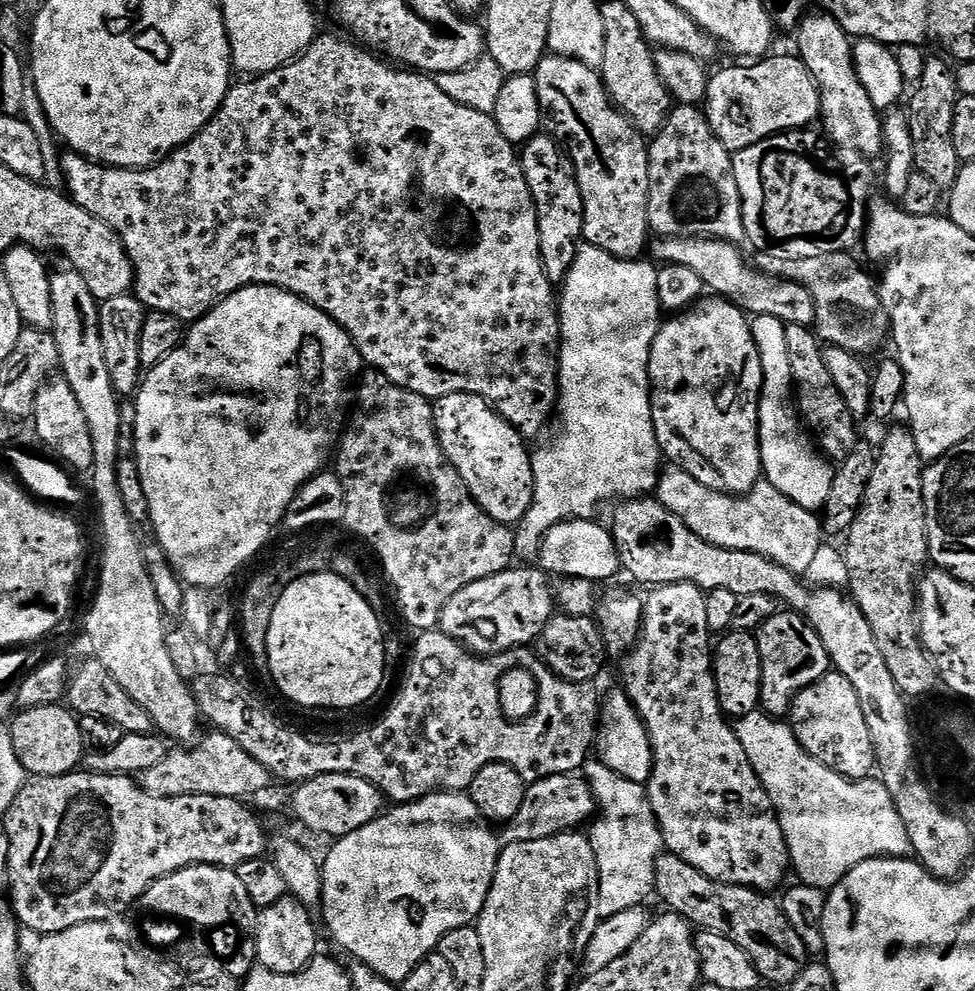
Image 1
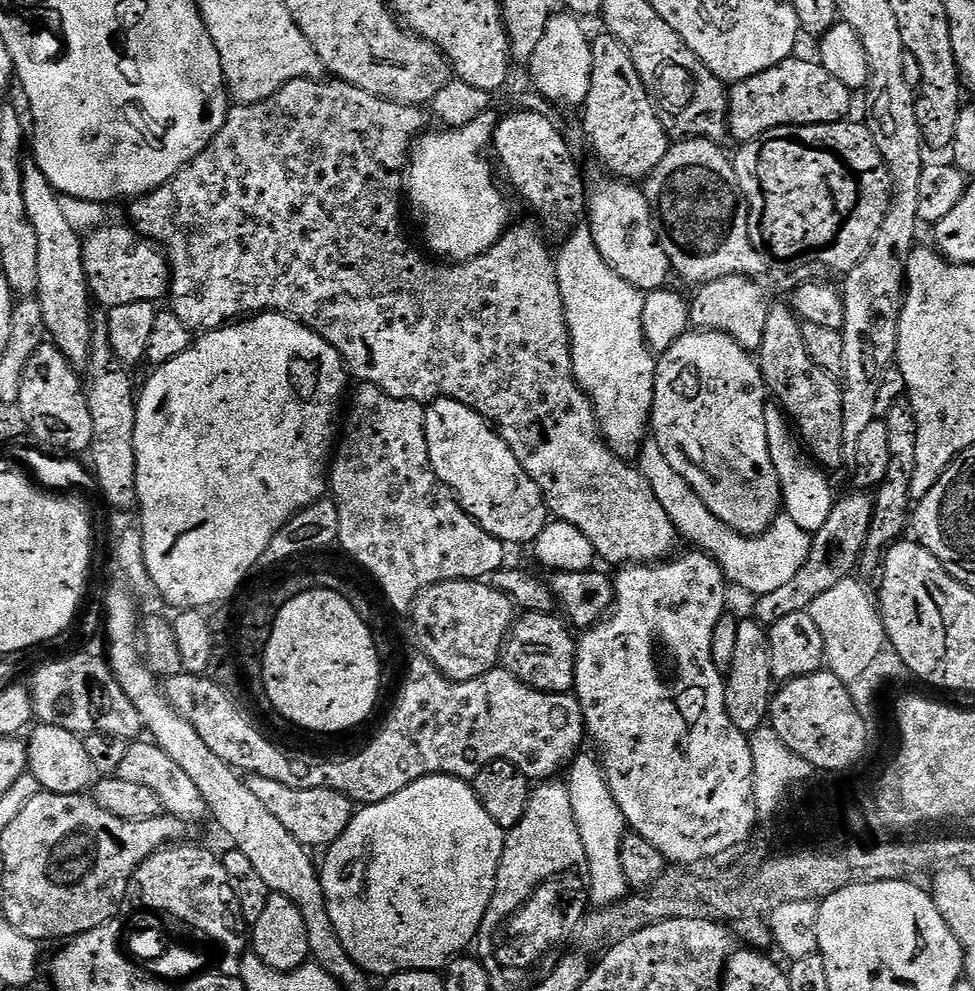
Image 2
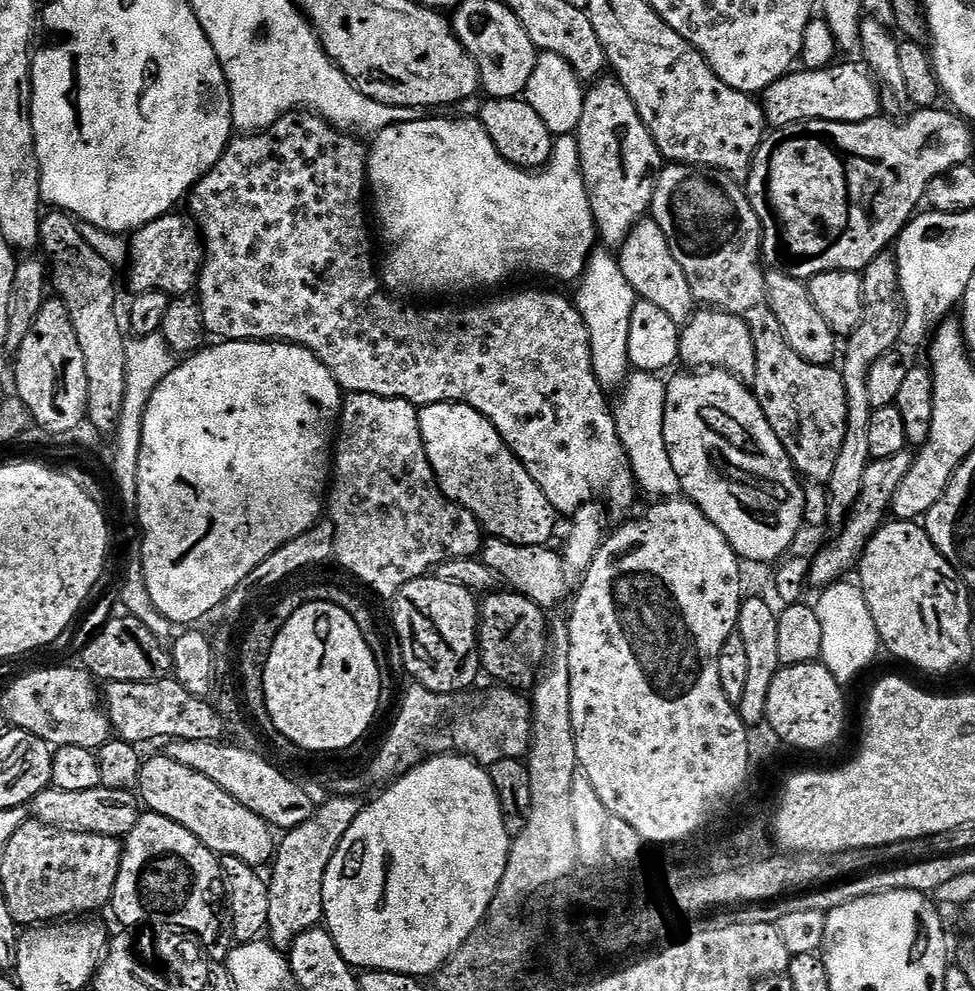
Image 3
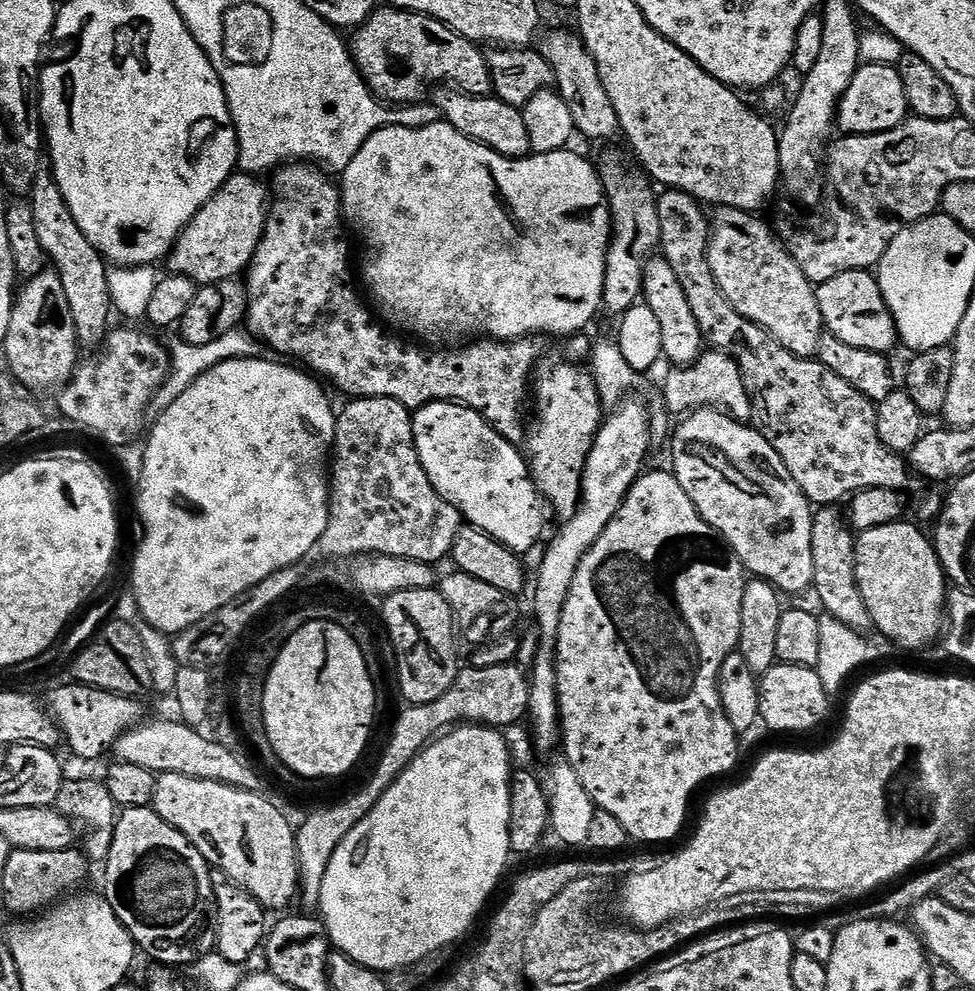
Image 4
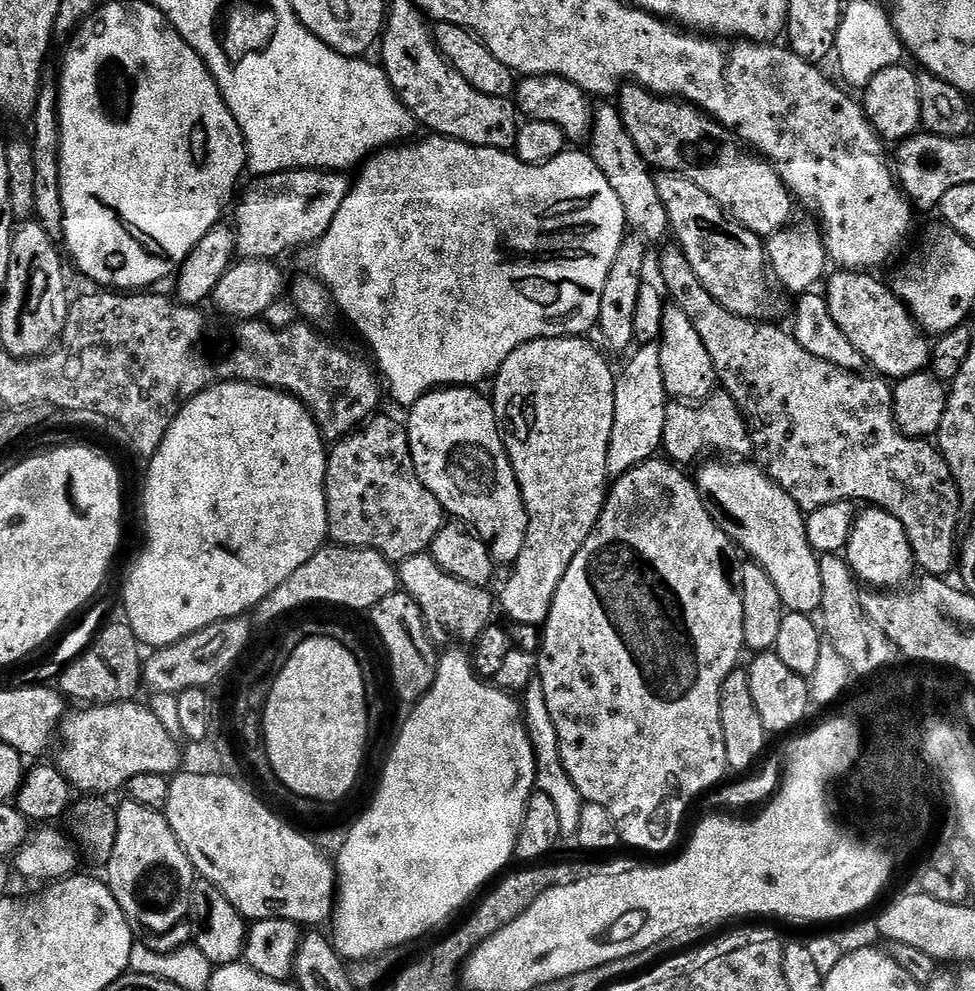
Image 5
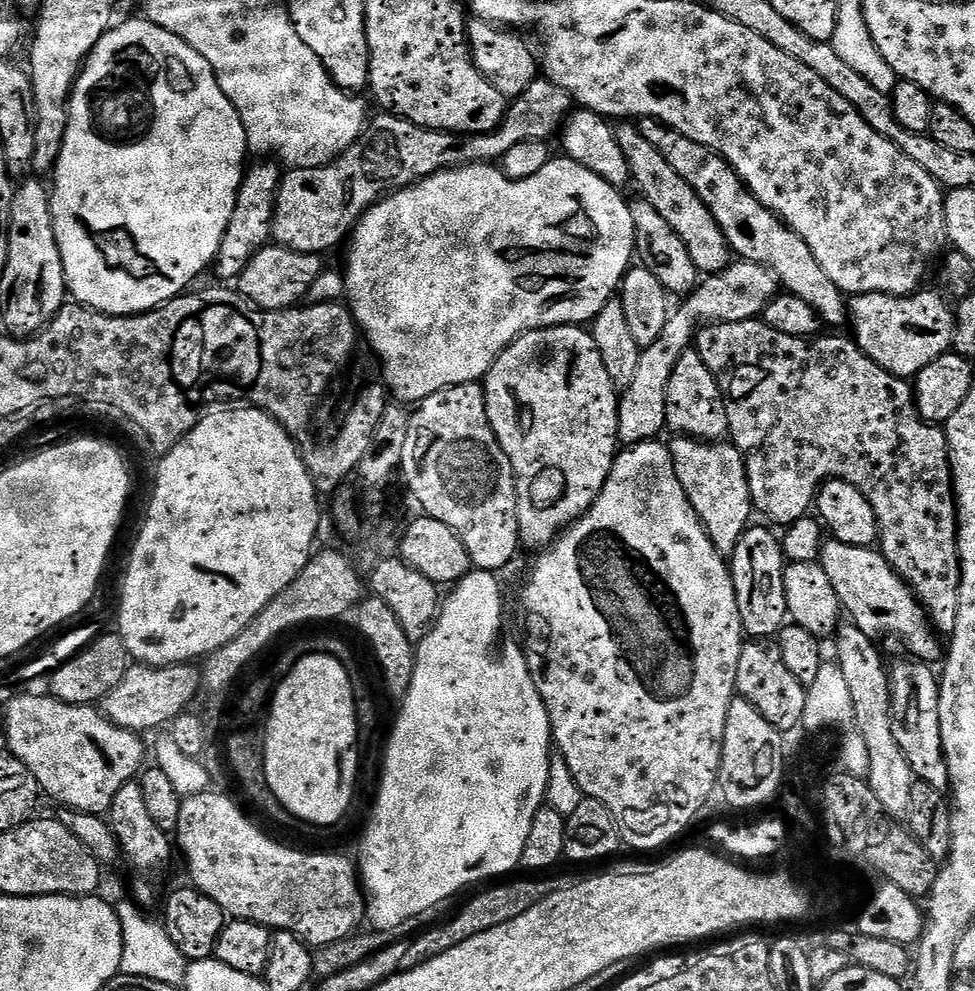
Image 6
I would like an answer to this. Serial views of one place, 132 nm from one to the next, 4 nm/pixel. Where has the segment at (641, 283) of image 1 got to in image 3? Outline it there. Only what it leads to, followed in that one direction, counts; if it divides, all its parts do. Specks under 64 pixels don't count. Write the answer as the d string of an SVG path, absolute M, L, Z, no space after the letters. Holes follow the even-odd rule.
M608 250L593 251L588 257L584 274L575 288L574 303L582 314L586 322L586 330L590 334L590 354L594 374L601 388L619 389L630 372L628 362L630 314L634 314L634 306L638 299L636 291L632 289L630 282L626 282L626 274L622 274L619 259Z

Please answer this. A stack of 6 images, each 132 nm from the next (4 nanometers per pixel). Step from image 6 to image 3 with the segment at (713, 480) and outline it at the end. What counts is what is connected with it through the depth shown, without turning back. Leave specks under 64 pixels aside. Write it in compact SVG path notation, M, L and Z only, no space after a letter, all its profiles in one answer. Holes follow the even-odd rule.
M715 310L693 311L680 334L680 359L688 370L719 370L728 372L743 382L750 382L756 376L756 351L752 332L744 321L729 312Z

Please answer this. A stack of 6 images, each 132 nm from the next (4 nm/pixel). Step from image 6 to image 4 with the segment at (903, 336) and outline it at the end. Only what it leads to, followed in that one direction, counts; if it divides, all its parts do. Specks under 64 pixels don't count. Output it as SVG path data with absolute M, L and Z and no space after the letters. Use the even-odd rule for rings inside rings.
M871 271L834 274L834 278L815 285L815 289L827 335L846 342L846 346L858 346L858 350L888 354L892 347L897 347L896 323L882 298L880 283Z

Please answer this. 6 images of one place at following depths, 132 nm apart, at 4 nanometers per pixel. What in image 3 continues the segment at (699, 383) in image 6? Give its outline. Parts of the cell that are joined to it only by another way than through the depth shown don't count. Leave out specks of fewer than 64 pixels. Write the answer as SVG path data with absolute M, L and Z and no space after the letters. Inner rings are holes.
M645 218L634 226L634 230L630 230L626 242L618 250L618 259L622 274L626 274L626 282L630 282L639 299L654 302L654 306L670 314L676 324L687 324L694 311L690 282L686 274L682 274L682 266L674 262L674 254L670 254L670 242L655 220Z

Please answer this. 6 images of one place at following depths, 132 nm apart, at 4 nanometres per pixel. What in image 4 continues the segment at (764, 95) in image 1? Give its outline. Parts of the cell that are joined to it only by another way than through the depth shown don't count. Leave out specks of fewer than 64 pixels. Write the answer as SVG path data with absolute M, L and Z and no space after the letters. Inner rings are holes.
M861 63L850 86L845 90L844 97L840 99L838 128L841 133L850 136L869 136L894 130L909 119L909 116L906 86L902 86L899 67L891 64Z

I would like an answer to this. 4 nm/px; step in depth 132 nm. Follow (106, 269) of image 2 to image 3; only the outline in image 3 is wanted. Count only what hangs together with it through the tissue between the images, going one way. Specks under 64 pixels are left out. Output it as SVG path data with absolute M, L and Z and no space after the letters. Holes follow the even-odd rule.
M169 214L151 220L146 226L137 228L131 233L132 249L128 252L128 288L129 293L164 292L168 297L189 295L197 287L200 278L200 268L204 264L204 238L200 225L191 215L176 216Z

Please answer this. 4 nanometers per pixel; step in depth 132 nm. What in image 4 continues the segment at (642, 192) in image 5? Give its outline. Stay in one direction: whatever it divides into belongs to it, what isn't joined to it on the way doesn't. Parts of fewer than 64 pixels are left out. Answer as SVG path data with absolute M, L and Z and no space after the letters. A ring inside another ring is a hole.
M575 31L543 33L538 44L538 51L546 58L552 68L552 79L555 91L570 106L570 118L574 118L574 126L579 135L588 140L612 140L621 135L618 114L614 114L614 106L606 95L606 86L602 86L602 78L598 75L598 66L583 40Z

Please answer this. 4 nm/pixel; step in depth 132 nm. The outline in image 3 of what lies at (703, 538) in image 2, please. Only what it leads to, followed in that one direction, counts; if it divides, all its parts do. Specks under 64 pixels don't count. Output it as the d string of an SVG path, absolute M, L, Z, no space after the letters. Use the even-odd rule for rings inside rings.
M633 371L619 389L620 397L614 400L614 415L618 438L624 447L632 476L641 493L652 498L676 498L682 489L678 474L674 474L674 462L666 450L664 438L664 406L666 404L666 384L655 372Z

